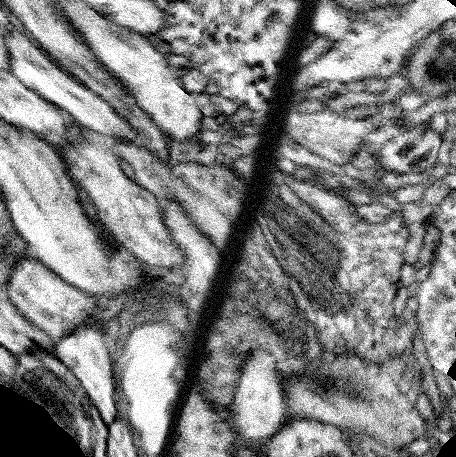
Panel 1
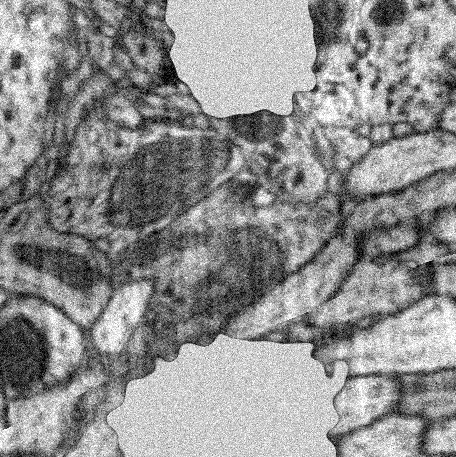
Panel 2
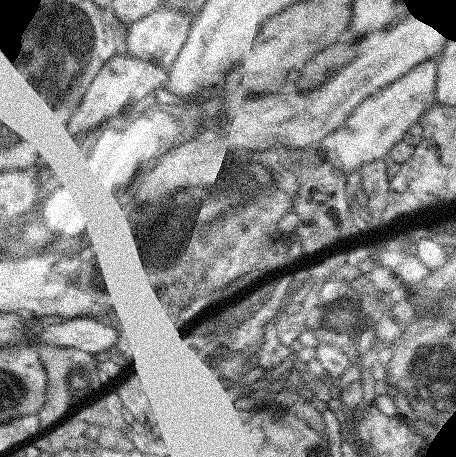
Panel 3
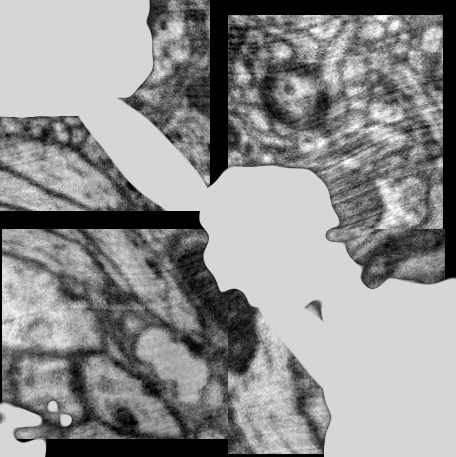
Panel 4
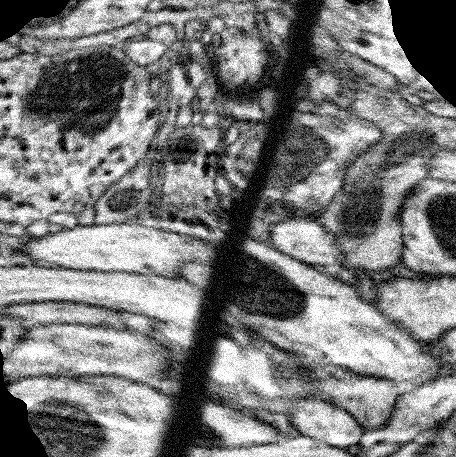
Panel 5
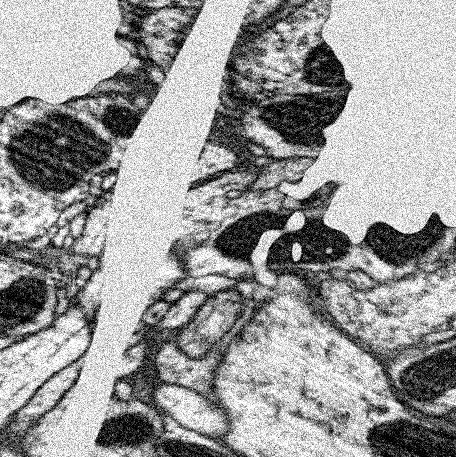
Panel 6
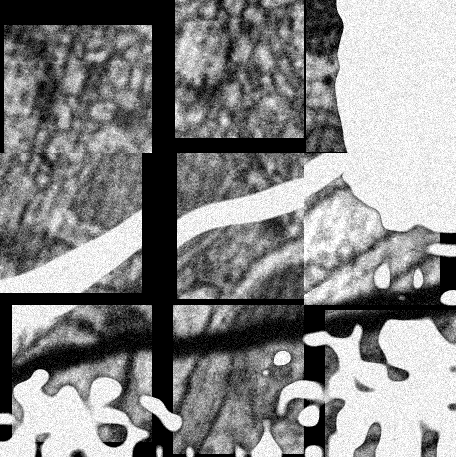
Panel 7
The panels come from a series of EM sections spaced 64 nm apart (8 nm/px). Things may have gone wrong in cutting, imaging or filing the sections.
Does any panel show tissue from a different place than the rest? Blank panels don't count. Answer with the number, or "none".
6

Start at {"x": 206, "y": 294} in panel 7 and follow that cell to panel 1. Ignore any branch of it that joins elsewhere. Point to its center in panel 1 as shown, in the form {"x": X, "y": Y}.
{"x": 259, "y": 411}

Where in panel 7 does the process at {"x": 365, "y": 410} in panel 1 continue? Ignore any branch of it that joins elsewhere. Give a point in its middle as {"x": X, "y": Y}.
{"x": 127, "y": 318}

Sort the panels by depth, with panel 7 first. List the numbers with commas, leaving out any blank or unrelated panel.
7, 5, 4, 3, 2, 1

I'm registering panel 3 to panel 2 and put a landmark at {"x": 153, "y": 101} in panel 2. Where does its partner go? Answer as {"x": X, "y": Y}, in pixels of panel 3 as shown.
{"x": 297, "y": 326}

